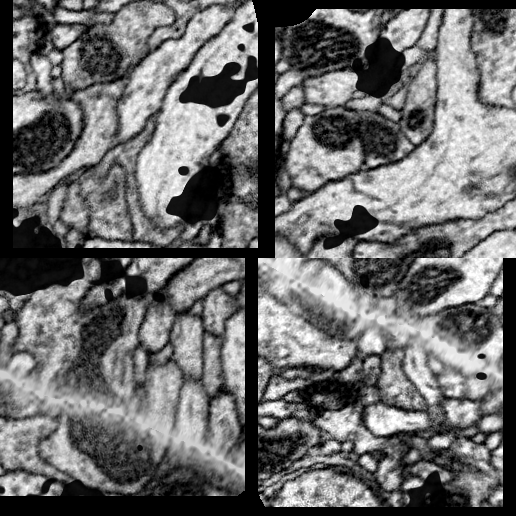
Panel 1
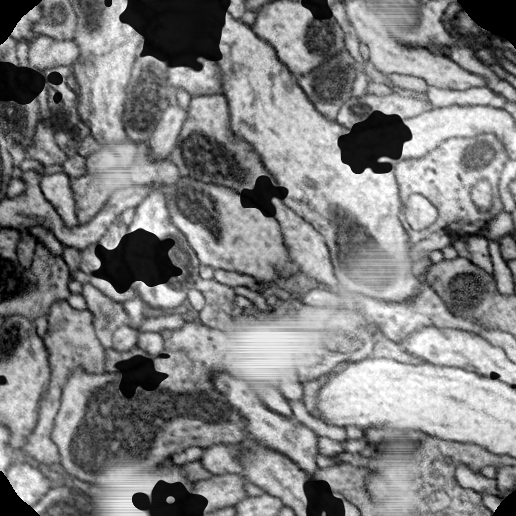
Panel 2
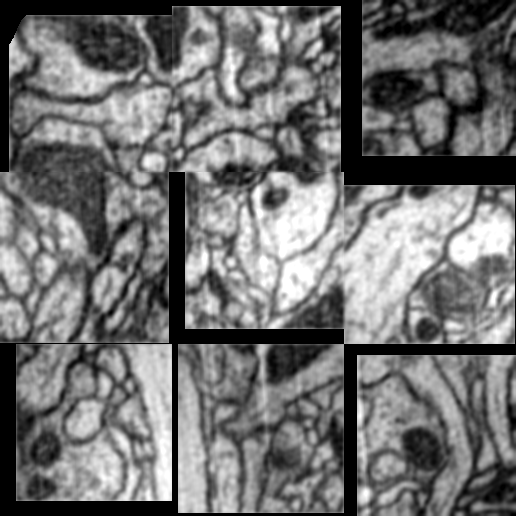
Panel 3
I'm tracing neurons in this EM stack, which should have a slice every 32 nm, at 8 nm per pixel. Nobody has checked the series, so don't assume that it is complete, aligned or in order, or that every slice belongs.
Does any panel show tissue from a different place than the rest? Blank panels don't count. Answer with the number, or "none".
none

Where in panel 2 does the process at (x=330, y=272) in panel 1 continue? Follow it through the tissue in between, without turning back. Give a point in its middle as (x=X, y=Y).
(x=166, y=132)

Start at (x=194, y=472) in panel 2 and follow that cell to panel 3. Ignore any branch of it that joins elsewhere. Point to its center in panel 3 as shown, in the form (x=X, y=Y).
(x=26, y=239)

